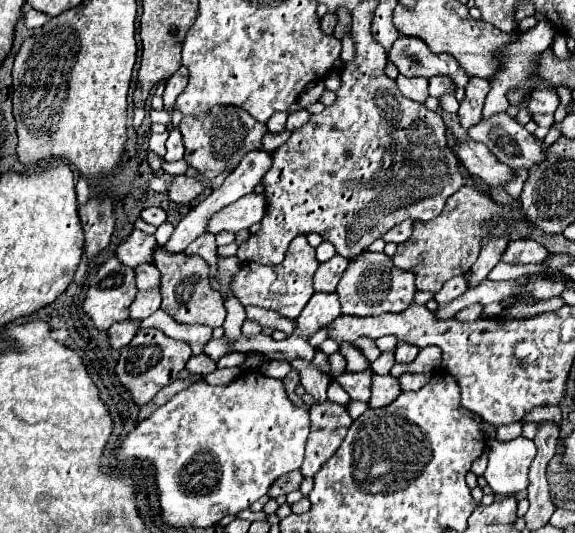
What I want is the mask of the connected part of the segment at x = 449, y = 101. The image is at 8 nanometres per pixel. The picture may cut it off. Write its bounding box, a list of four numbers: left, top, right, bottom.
[440,90,460,114]

